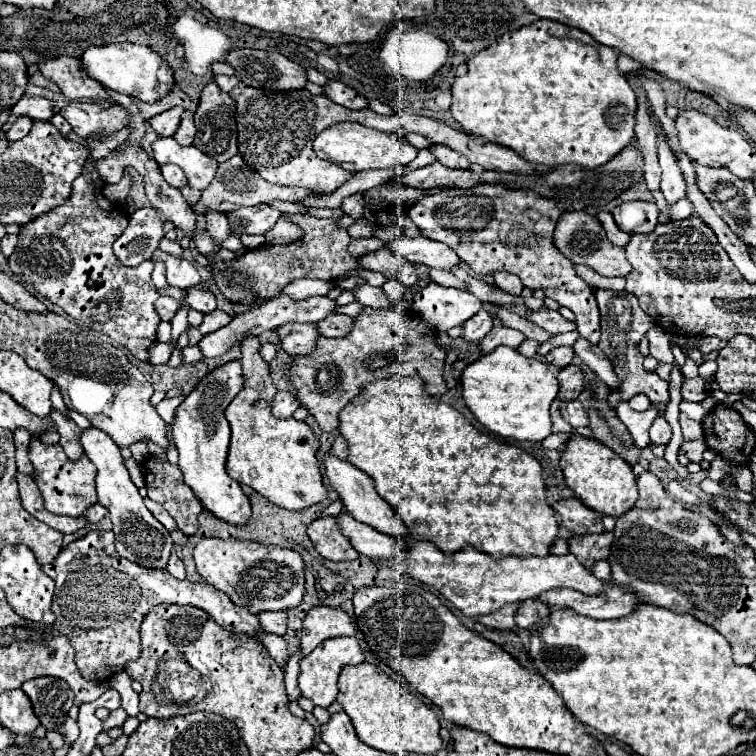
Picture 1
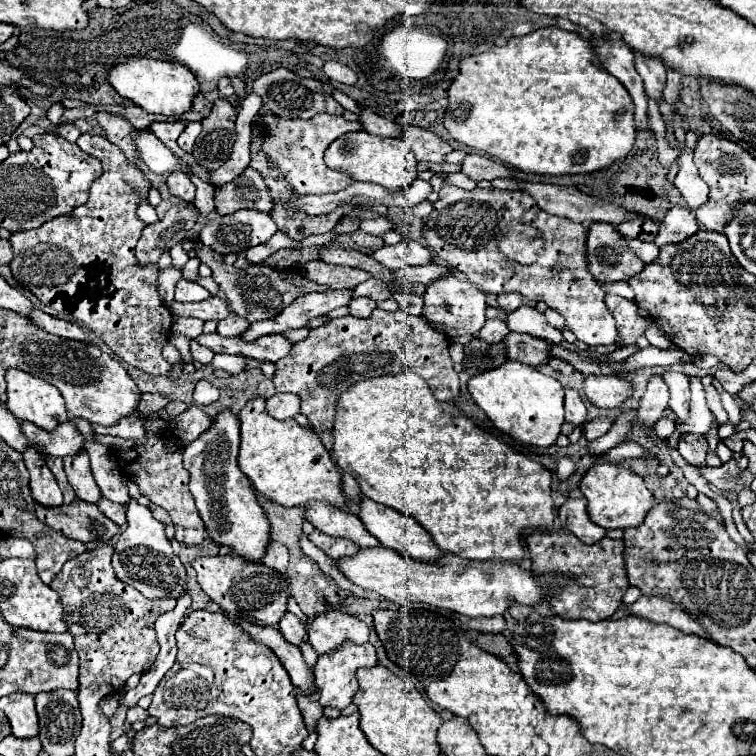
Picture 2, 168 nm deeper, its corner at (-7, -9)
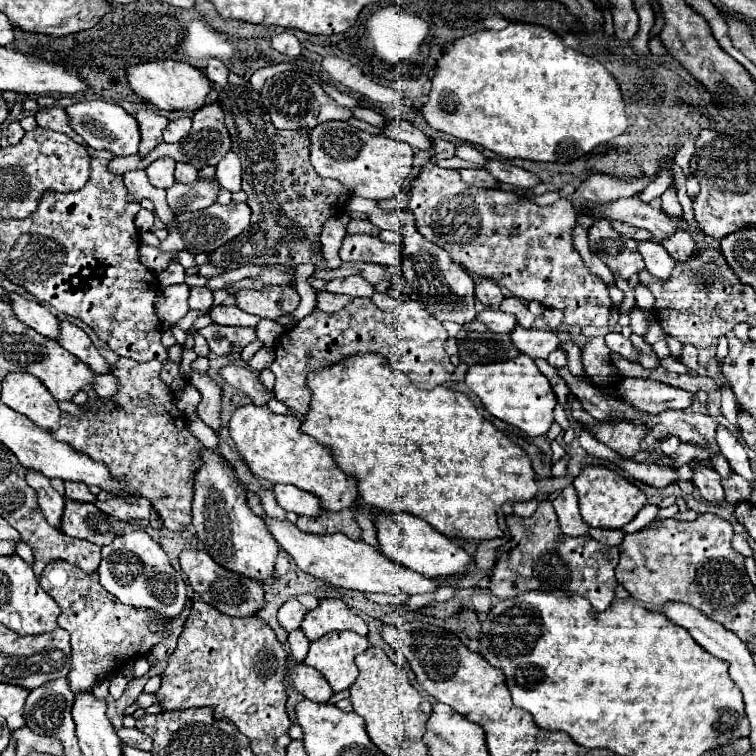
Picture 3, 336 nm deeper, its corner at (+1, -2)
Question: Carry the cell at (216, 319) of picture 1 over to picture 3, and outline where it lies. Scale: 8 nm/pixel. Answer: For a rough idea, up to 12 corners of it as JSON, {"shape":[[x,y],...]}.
{"shape":[[215,305],[209,317],[217,325],[255,327],[259,317],[231,305]]}

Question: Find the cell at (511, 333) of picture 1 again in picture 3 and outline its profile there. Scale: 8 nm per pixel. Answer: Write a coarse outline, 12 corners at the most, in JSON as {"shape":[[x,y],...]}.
{"shape":[[541,329],[511,331],[511,341],[531,359],[547,359],[559,345],[555,333]]}

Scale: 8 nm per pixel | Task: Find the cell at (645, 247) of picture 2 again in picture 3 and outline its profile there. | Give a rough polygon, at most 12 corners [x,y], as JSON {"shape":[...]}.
{"shape":[[641,241],[637,249],[645,269],[657,279],[667,279],[673,257],[655,243]]}

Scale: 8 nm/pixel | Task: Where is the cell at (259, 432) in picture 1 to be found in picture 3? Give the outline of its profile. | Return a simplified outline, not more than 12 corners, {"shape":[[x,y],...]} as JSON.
{"shape":[[253,403],[229,431],[253,475],[337,513],[357,483],[295,415]]}

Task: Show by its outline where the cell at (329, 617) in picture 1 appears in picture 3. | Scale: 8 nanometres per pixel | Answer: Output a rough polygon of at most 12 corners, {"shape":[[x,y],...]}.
{"shape":[[321,599],[301,629],[309,641],[337,629],[367,635],[341,599]]}

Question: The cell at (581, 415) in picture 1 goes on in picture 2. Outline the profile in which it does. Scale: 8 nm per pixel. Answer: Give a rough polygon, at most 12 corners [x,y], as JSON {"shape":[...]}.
{"shape":[[565,388],[565,422],[583,426],[587,408],[579,392]]}

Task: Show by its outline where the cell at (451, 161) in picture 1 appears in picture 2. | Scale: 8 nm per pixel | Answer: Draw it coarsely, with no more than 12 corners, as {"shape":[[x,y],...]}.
{"shape":[[469,154],[463,172],[479,180],[513,178],[507,164]]}

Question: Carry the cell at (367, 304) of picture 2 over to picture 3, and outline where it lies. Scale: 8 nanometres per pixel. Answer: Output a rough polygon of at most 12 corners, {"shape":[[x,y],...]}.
{"shape":[[317,291],[317,309],[341,311],[353,301],[349,295]]}

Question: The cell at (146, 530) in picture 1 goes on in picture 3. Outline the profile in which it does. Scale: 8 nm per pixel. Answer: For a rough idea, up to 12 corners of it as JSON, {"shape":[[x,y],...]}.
{"shape":[[139,529],[101,549],[101,585],[163,619],[181,613],[185,579]]}

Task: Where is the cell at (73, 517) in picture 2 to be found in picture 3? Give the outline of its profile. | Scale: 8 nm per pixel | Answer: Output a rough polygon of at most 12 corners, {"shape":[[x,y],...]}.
{"shape":[[67,499],[59,529],[103,547],[125,523]]}

